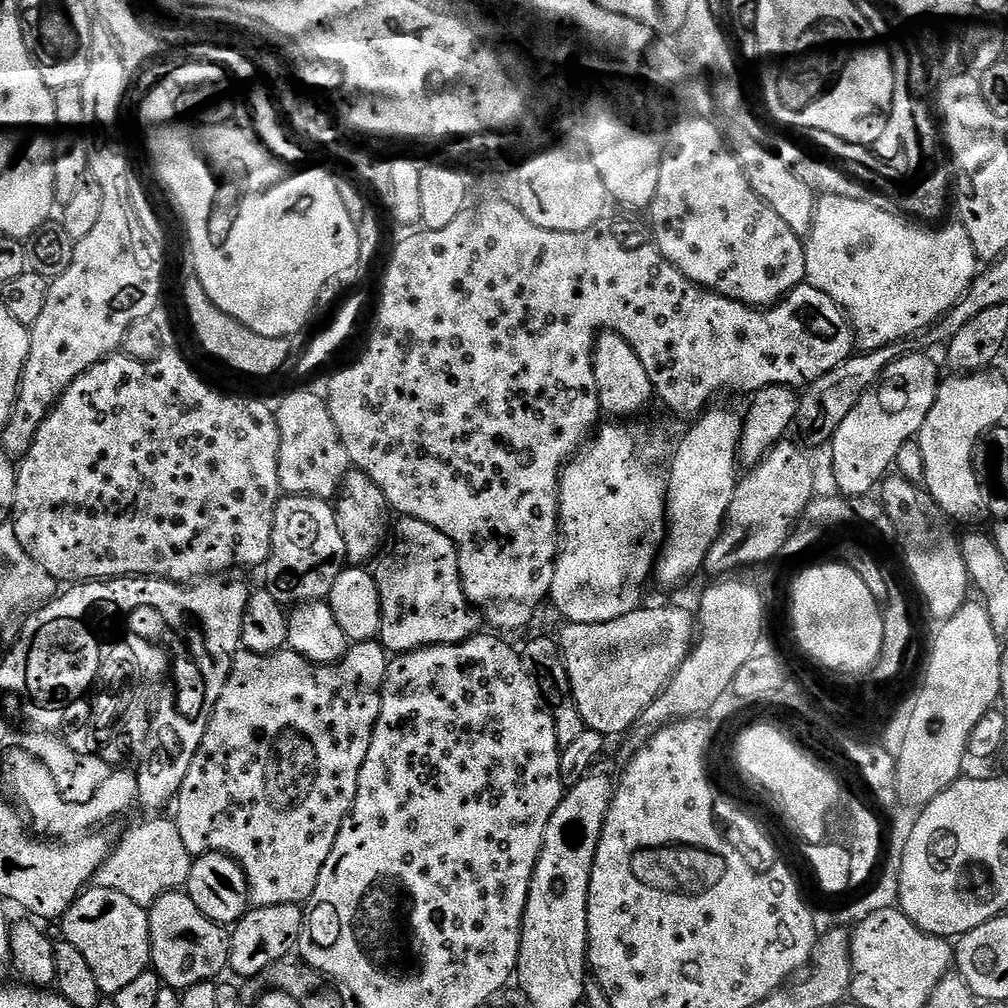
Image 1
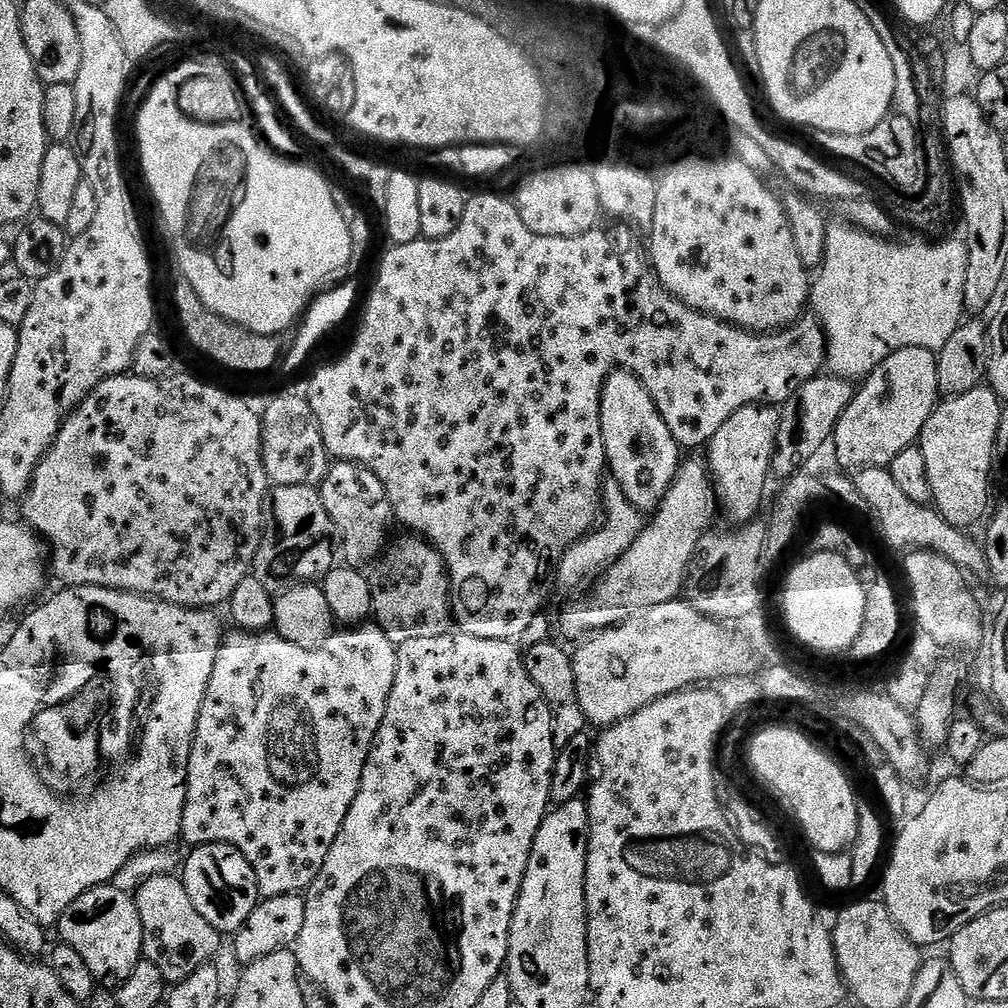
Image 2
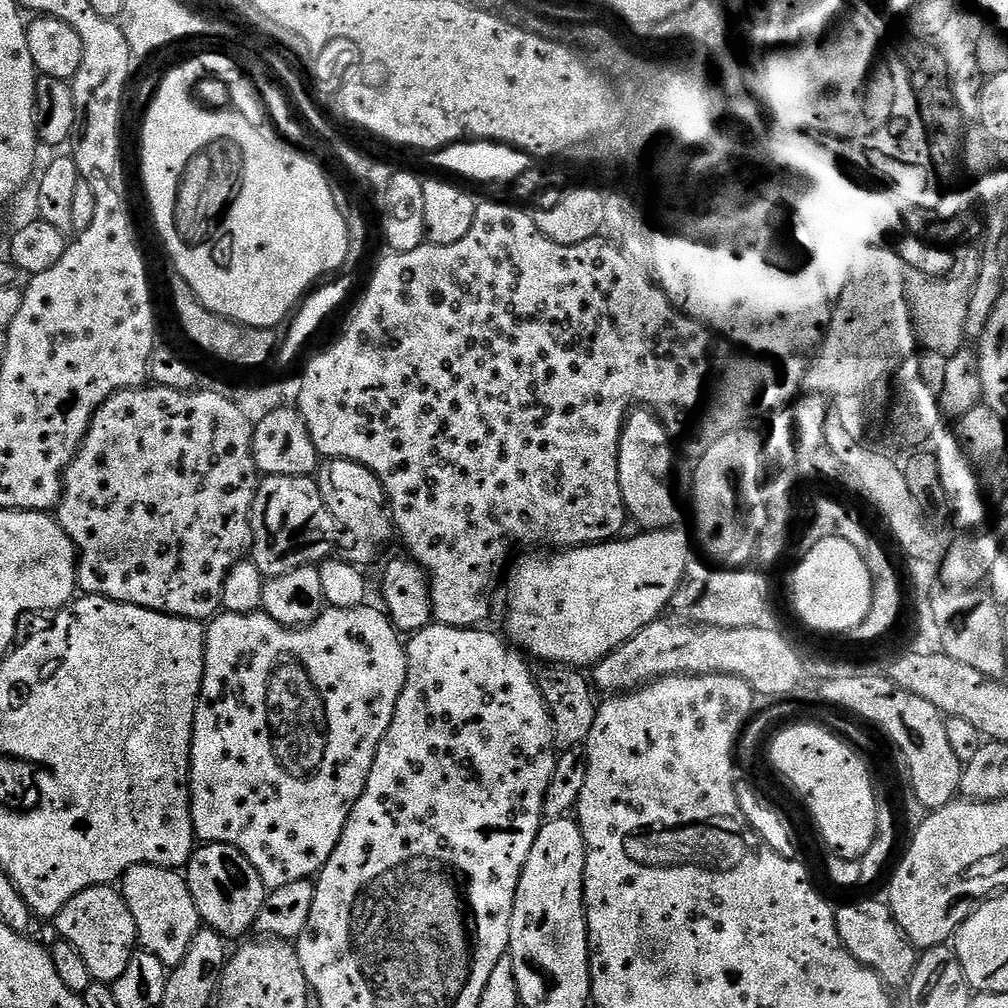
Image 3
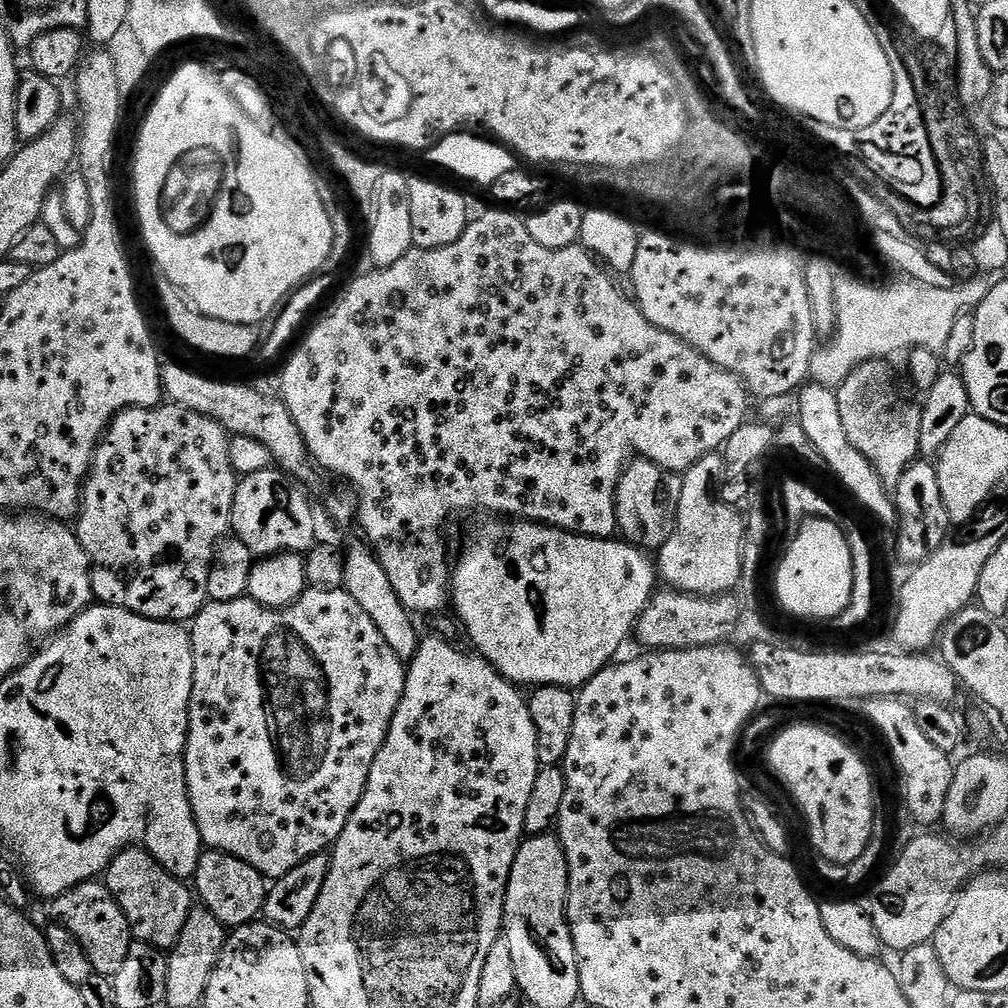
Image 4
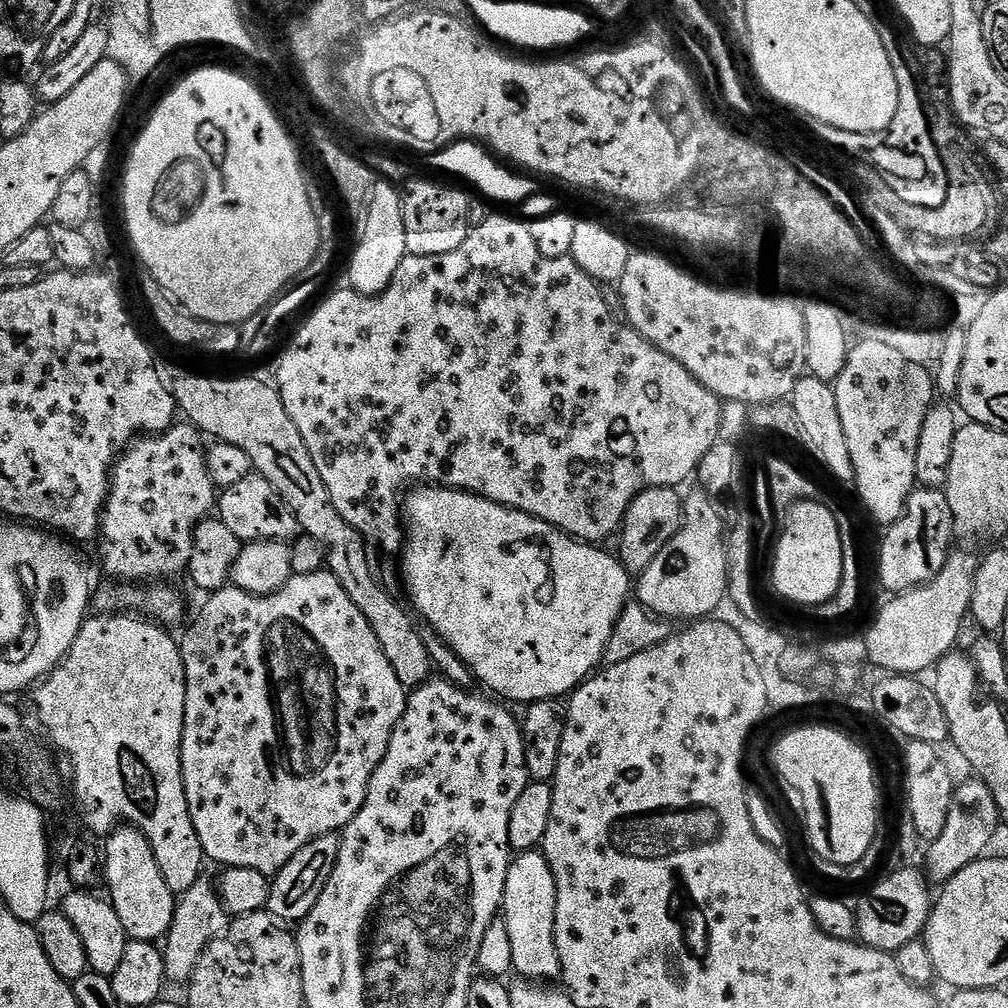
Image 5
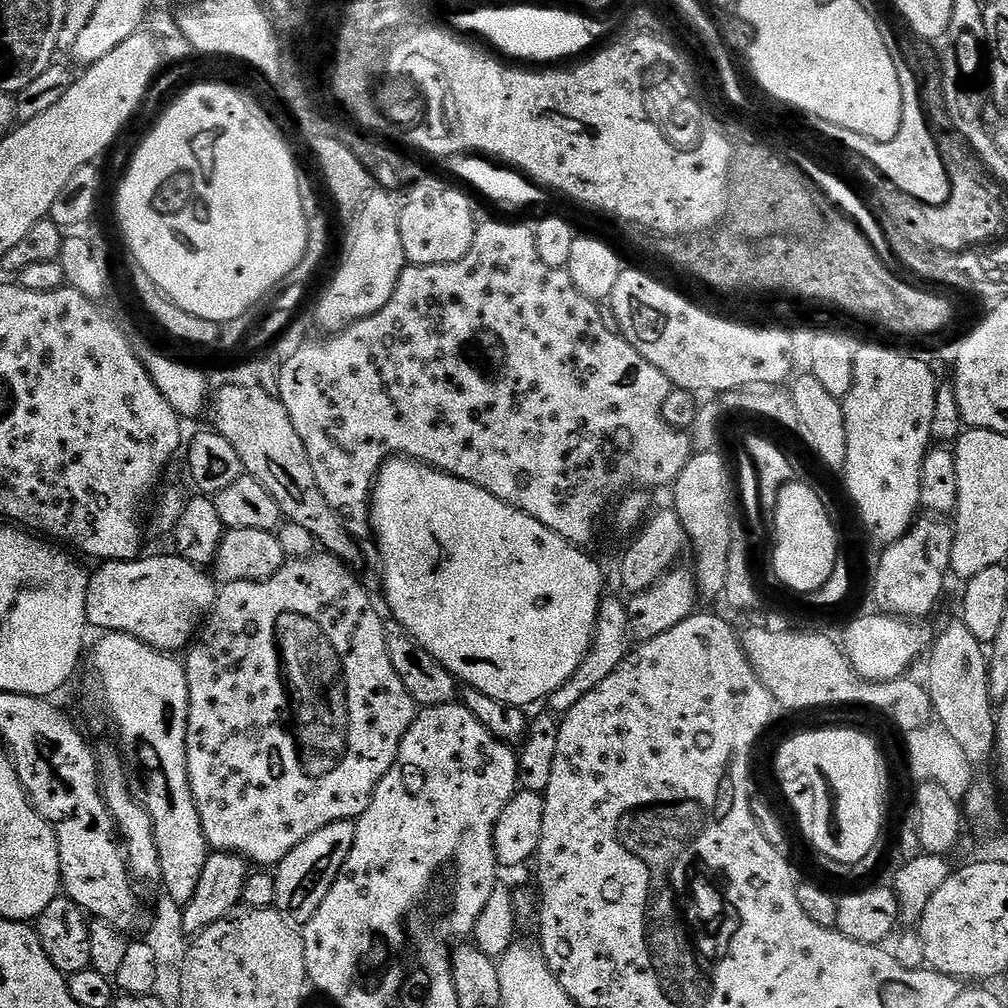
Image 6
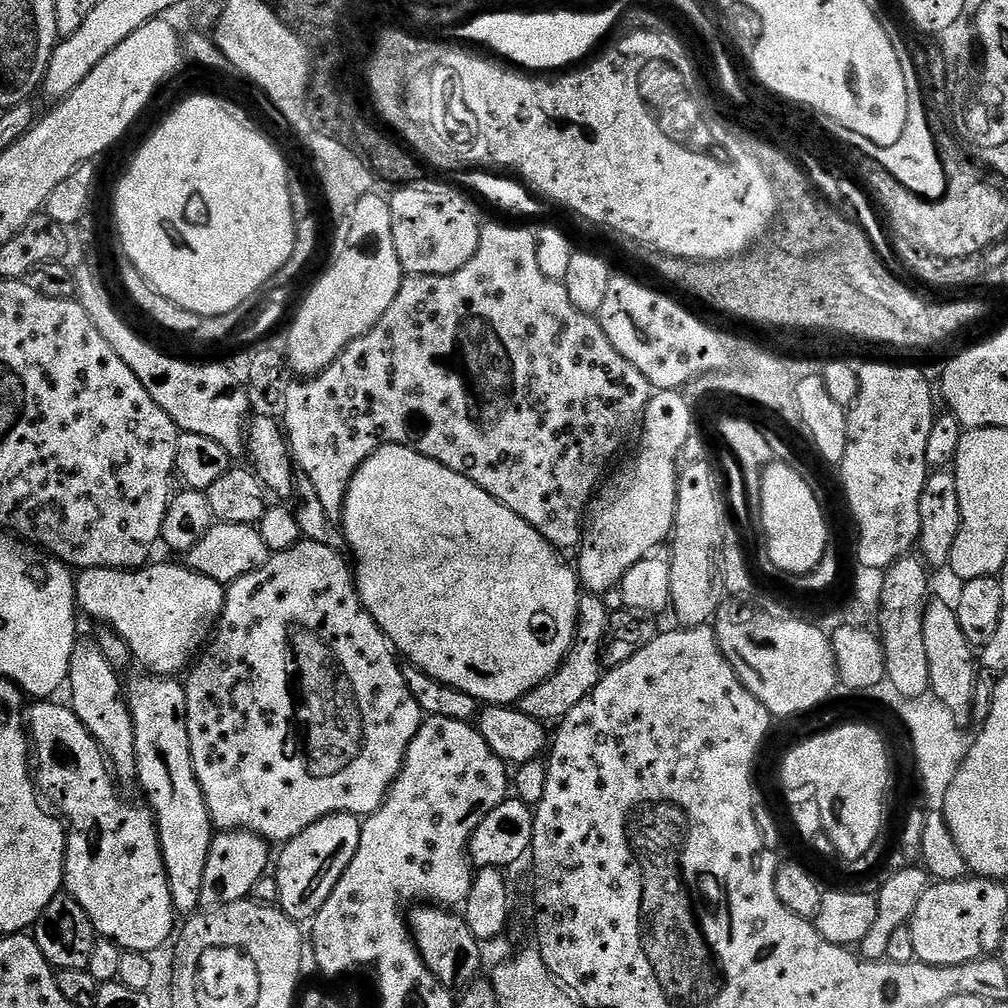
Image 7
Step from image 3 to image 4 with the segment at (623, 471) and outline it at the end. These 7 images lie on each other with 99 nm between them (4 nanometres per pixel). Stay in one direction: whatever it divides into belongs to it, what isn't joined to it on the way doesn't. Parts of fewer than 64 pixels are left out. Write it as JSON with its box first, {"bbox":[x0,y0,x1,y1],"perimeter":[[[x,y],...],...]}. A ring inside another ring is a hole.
{"bbox":[616,458,682,550],"perimeter":[[[637,458],[624,469],[616,488],[616,526],[619,535],[641,550],[658,550],[670,538],[676,524],[678,498],[682,482],[674,472],[666,472],[654,462]]]}

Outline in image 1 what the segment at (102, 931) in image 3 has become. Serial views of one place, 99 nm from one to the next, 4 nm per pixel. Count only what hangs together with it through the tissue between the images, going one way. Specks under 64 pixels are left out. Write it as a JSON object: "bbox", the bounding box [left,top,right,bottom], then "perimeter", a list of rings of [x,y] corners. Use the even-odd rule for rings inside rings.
{"bbox":[58,886,152,997],"perimeter":[[[92,886],[81,892],[80,897],[64,911],[58,927],[64,931],[63,939],[68,940],[70,946],[75,946],[85,956],[86,962],[90,965],[90,971],[94,973],[94,979],[98,981],[100,991],[105,997],[116,997],[118,990],[134,982],[138,974],[149,971],[152,963],[152,947],[146,908],[115,890]]]}

